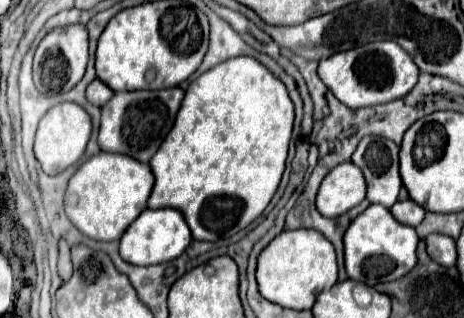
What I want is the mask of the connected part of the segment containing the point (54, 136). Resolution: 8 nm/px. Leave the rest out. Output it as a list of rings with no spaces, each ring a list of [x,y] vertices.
[[[63,102],[63,104],[53,106],[41,118],[39,128],[37,128],[37,136],[35,136],[35,146],[33,146],[35,158],[39,160],[43,172],[57,174],[57,172],[63,172],[65,168],[69,168],[71,164],[75,164],[85,152],[85,146],[91,138],[91,130],[93,130],[91,116],[79,104]]]

